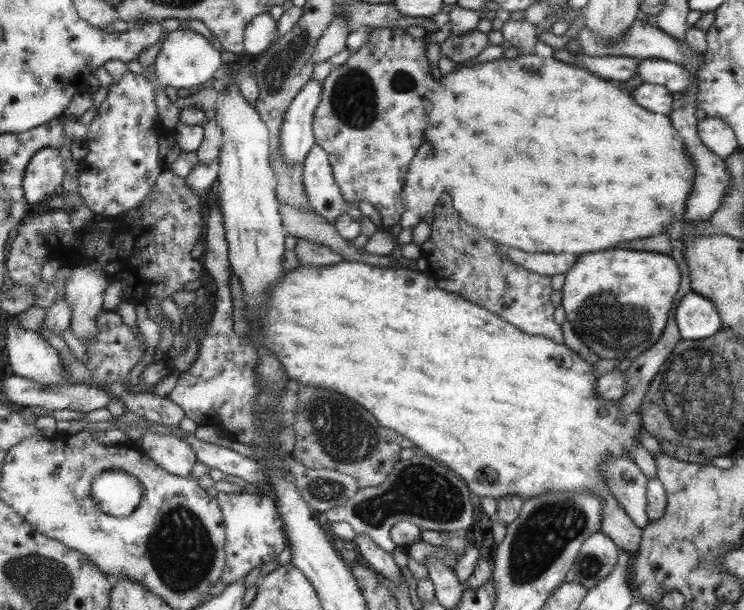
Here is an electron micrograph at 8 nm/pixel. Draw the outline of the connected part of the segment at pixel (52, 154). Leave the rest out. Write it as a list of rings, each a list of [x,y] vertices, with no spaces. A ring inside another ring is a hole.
[[[45,147],[36,150],[28,162],[24,176],[25,200],[29,204],[41,202],[51,196],[61,184],[63,160],[56,148]]]

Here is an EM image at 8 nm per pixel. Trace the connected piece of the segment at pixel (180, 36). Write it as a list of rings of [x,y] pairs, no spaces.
[[[191,28],[167,32],[151,66],[155,78],[161,85],[172,86],[175,89],[199,89],[199,84],[209,80],[217,68],[219,68],[219,52],[201,34],[191,32]]]

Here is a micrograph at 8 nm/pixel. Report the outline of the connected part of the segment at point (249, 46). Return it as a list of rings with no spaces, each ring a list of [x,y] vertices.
[[[268,13],[257,15],[244,30],[243,52],[256,57],[263,53],[276,37],[276,19]]]

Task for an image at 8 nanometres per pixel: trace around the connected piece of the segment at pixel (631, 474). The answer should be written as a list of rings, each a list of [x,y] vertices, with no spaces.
[[[609,456],[600,465],[609,492],[612,492],[628,517],[642,529],[647,525],[648,517],[645,516],[645,476],[630,458]]]

